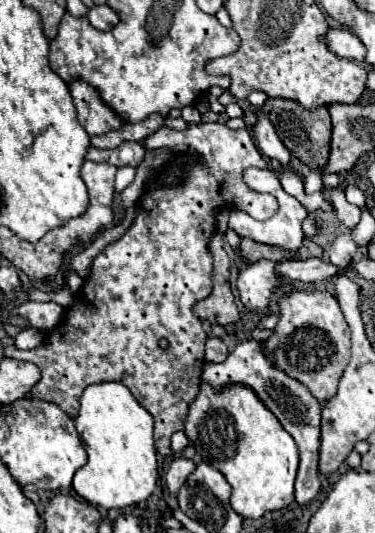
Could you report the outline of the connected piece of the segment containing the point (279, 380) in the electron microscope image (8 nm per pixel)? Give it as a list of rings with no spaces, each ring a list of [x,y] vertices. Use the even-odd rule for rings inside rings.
[[[246,340],[234,348],[234,352],[228,354],[228,358],[212,366],[212,362],[206,362],[202,368],[202,380],[212,384],[216,390],[224,388],[226,384],[248,384],[260,398],[262,402],[276,414],[284,430],[296,440],[298,450],[300,450],[300,468],[296,476],[296,486],[294,486],[294,500],[298,506],[310,504],[318,490],[320,490],[320,474],[318,474],[318,448],[320,448],[320,402],[308,392],[304,384],[298,380],[286,376],[280,372],[274,364],[272,358],[266,358],[262,354],[262,346],[258,346],[256,340]]]

